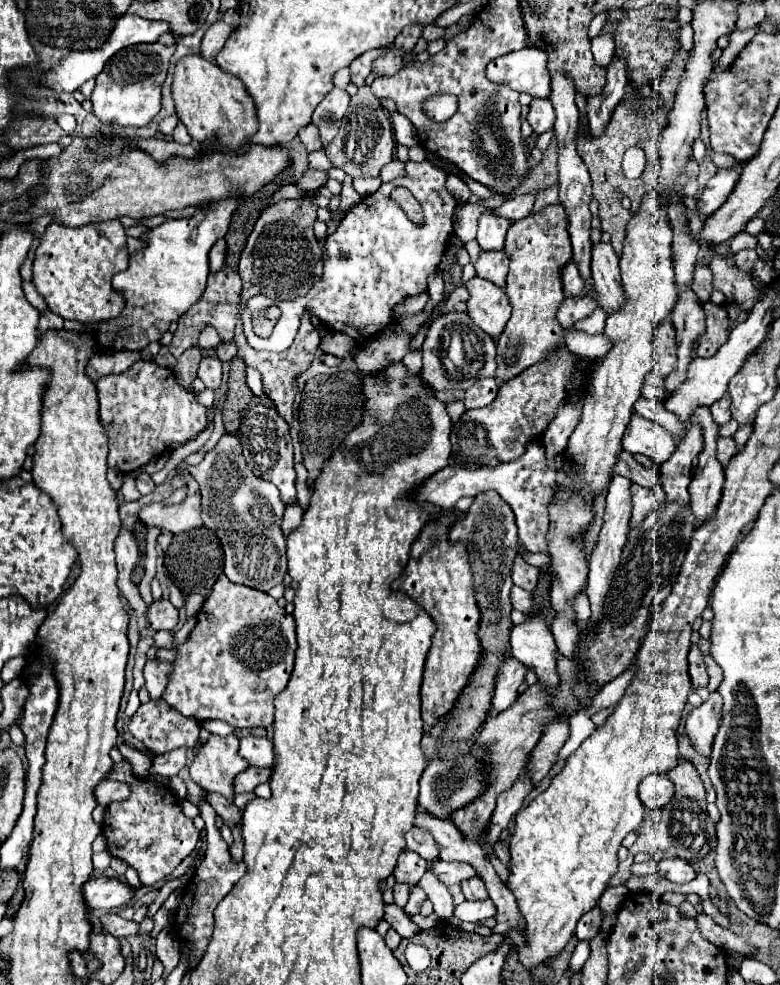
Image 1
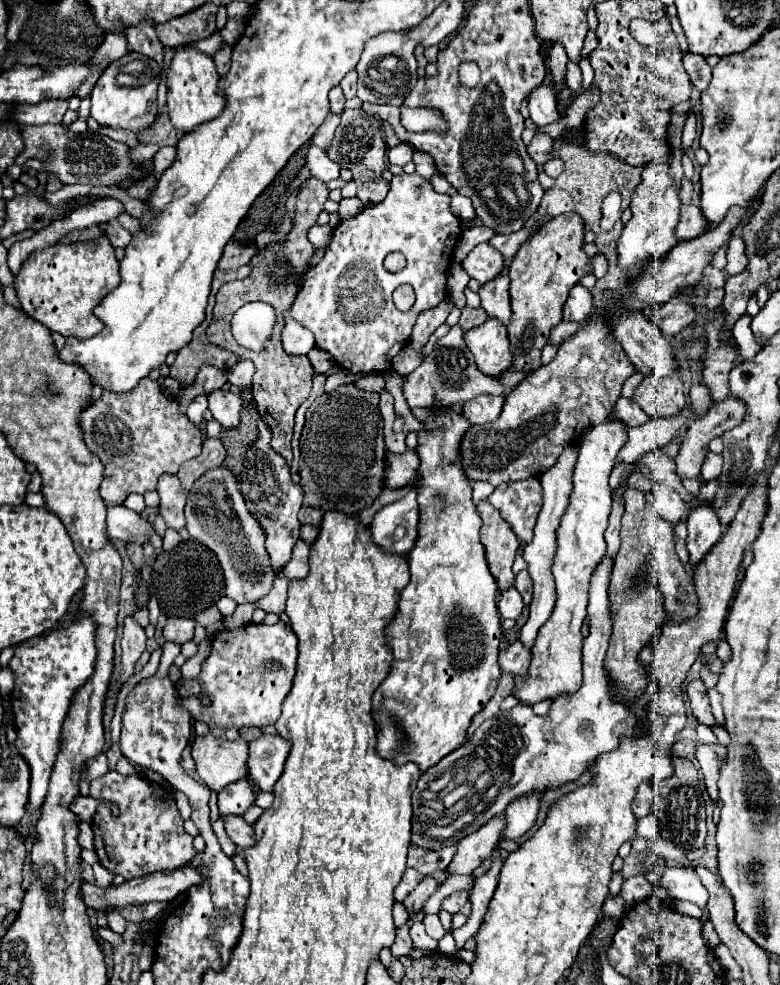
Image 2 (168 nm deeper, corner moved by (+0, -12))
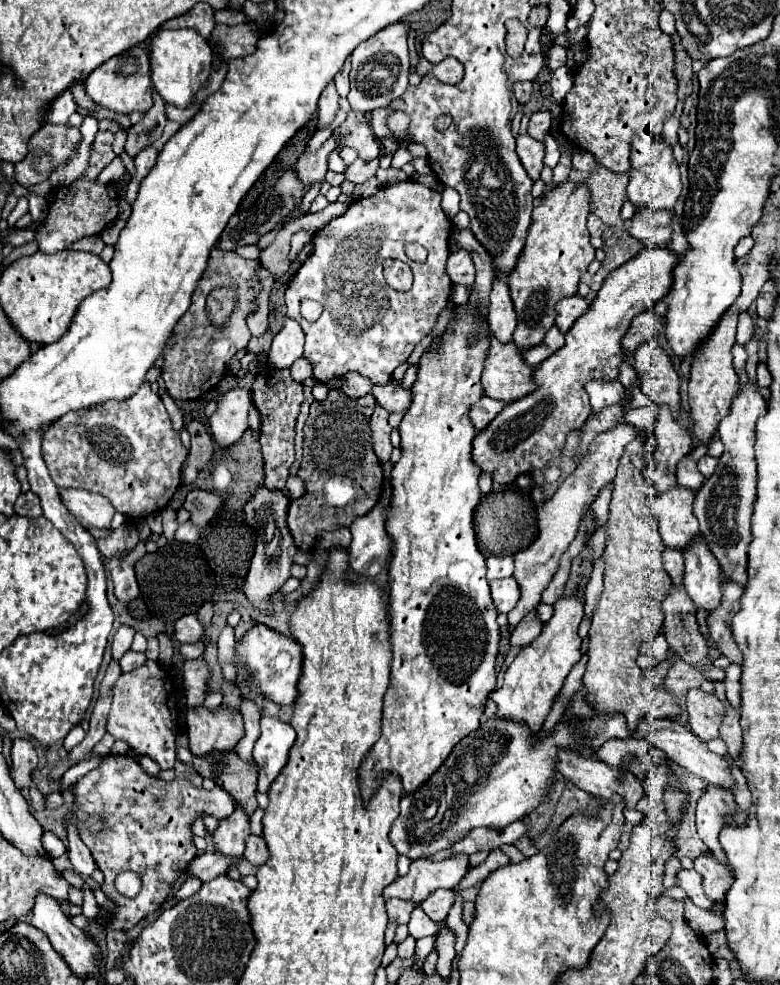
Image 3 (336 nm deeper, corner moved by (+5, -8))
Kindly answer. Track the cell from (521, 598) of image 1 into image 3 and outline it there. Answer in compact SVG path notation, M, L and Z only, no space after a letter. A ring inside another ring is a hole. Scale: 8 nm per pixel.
M513 576L509 578L503 578L503 580L491 580L491 596L493 596L493 602L497 606L499 612L509 612L515 608L515 604L519 602L519 584Z

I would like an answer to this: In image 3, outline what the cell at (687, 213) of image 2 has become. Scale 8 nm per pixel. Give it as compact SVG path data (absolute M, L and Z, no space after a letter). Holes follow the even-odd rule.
M641 210L631 218L627 232L645 244L671 242L671 218L669 210Z

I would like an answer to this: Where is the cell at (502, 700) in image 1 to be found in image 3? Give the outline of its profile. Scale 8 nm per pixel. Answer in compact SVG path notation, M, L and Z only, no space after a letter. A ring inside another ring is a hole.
M531 610L521 622L519 626L513 630L513 636L511 636L511 646L527 646L531 644L539 634L541 634L541 620L537 618L537 612Z

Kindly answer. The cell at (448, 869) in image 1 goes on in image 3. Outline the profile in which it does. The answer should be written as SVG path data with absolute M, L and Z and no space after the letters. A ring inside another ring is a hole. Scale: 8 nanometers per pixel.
M389 900L389 902L385 904L389 922L395 920L397 924L407 924L413 908L415 908L415 906L411 906L411 902L403 902L403 900Z

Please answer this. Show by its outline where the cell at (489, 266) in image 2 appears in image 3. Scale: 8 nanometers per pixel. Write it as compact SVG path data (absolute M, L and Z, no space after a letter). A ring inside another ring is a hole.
M459 250L449 256L445 274L451 278L451 282L457 286L473 286L475 282L475 266L471 262L471 254L465 250Z

